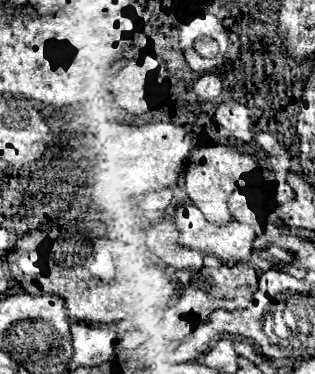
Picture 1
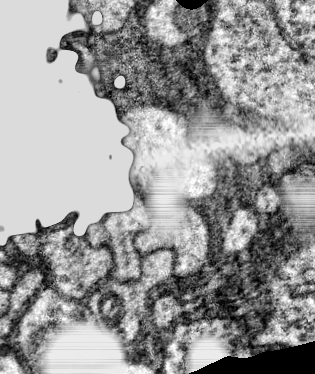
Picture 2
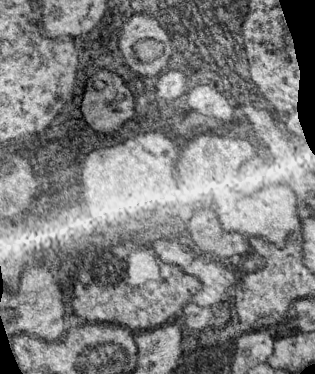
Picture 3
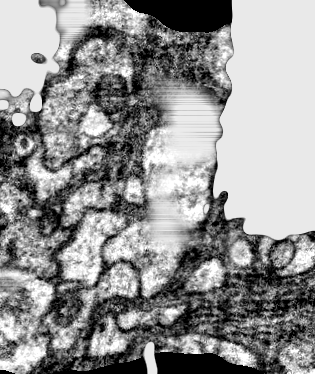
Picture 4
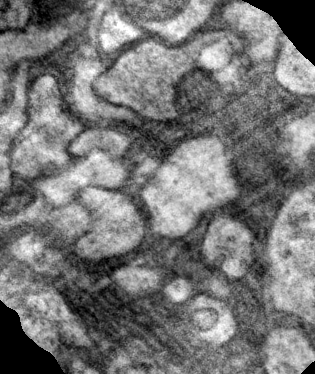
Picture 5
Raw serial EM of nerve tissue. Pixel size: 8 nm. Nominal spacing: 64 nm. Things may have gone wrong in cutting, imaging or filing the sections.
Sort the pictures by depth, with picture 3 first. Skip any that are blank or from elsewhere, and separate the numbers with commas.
3, 4, 1, 5, 2

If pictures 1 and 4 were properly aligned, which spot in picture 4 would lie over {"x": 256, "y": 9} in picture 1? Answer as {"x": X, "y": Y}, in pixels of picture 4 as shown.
{"x": 314, "y": 304}

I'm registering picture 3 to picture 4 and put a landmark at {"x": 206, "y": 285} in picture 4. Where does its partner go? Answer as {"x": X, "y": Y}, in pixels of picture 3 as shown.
{"x": 210, "y": 101}

